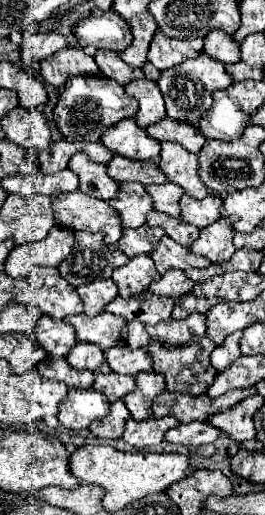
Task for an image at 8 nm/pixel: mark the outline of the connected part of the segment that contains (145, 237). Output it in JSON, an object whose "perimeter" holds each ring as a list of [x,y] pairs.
{"perimeter":[[[144,224],[134,230],[124,230],[122,238],[116,244],[112,244],[110,250],[120,250],[128,258],[134,258],[140,254],[150,254],[162,236],[164,236],[162,228],[150,228],[148,224]]]}

